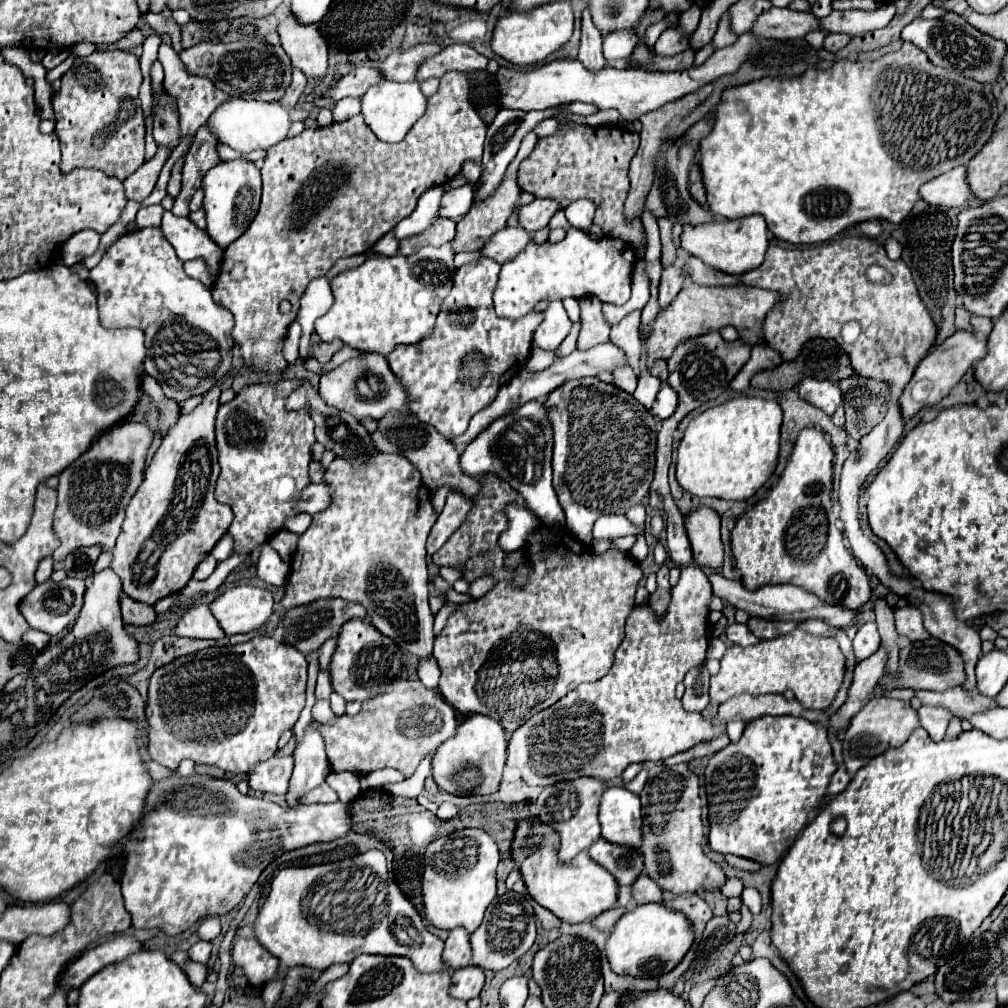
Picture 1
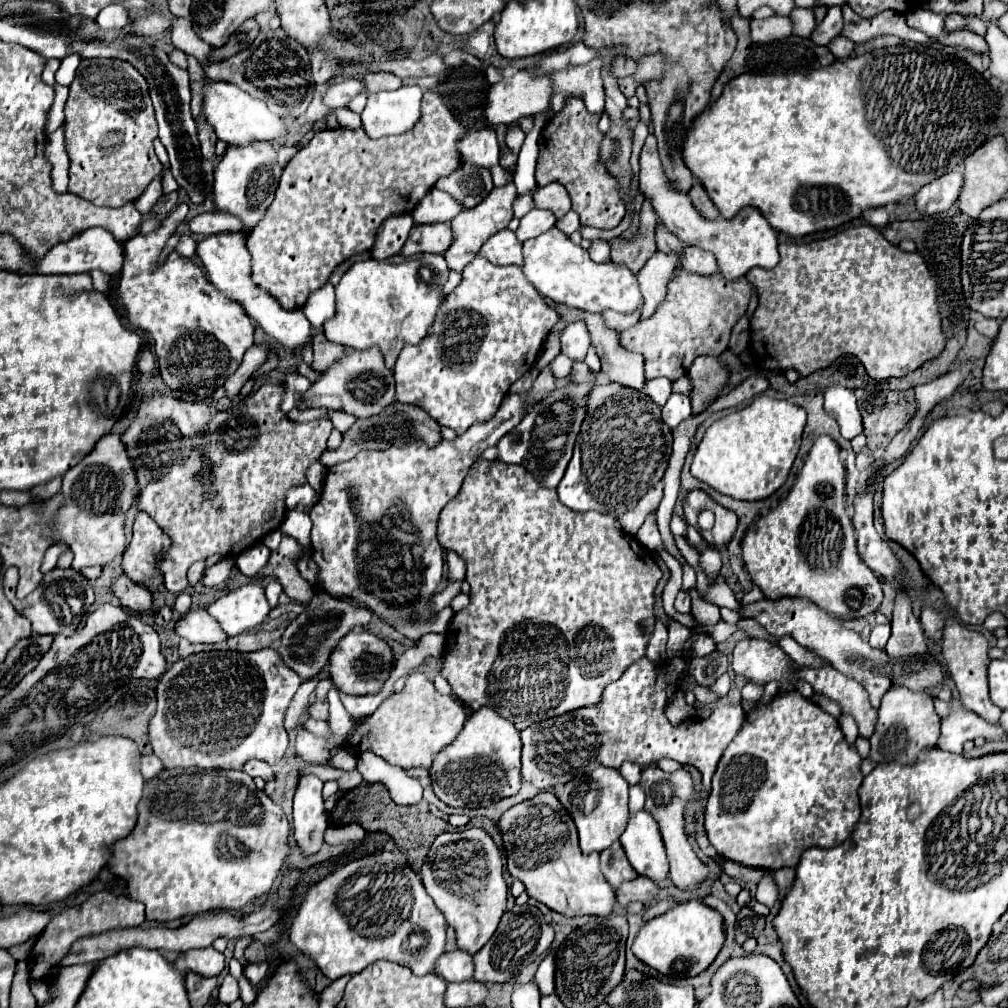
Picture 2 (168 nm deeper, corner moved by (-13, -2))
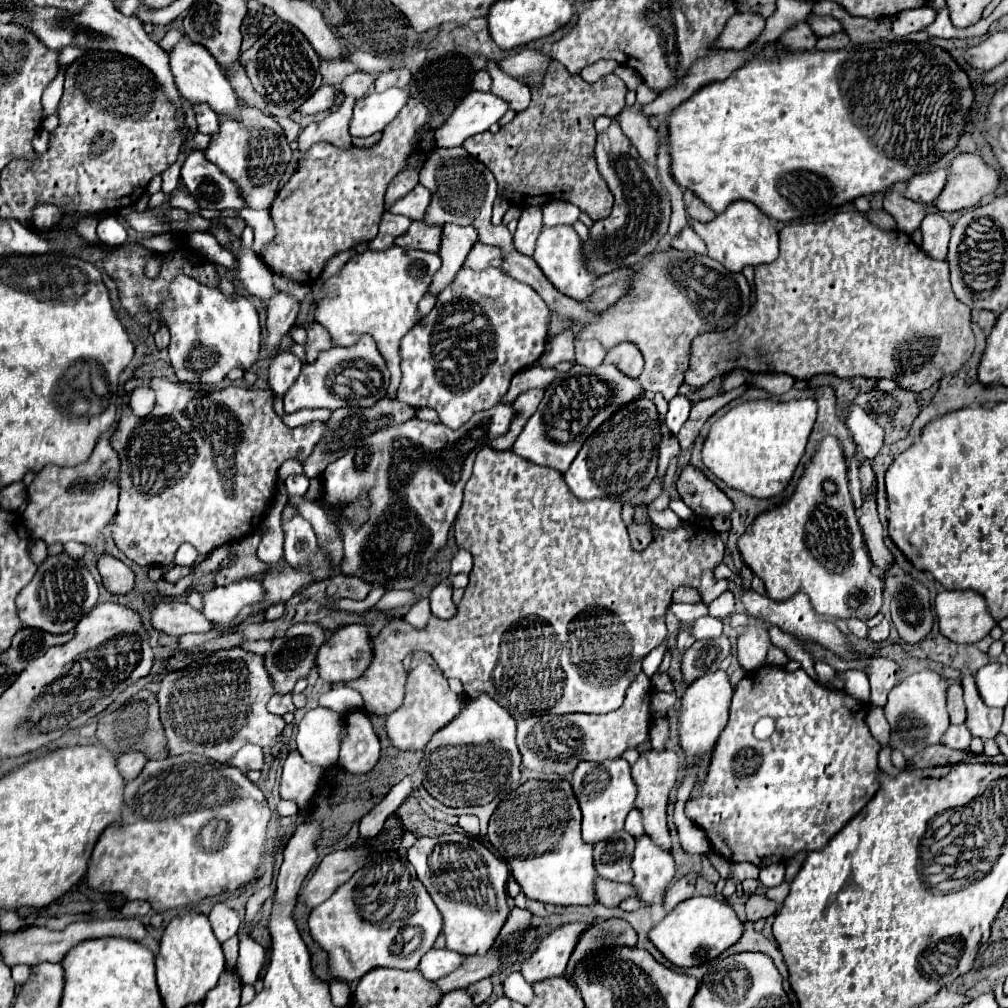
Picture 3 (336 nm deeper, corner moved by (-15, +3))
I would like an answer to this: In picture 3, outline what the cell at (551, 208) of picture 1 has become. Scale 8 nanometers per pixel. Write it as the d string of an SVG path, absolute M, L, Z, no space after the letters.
M526 207L522 211L522 217L518 221L518 229L514 233L514 247L522 255L532 255L534 253L534 243L542 231L542 207Z

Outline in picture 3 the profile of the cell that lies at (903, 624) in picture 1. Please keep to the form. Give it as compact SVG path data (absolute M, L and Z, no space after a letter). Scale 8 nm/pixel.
M940 591L934 611L940 633L954 643L980 641L996 625L976 591Z

